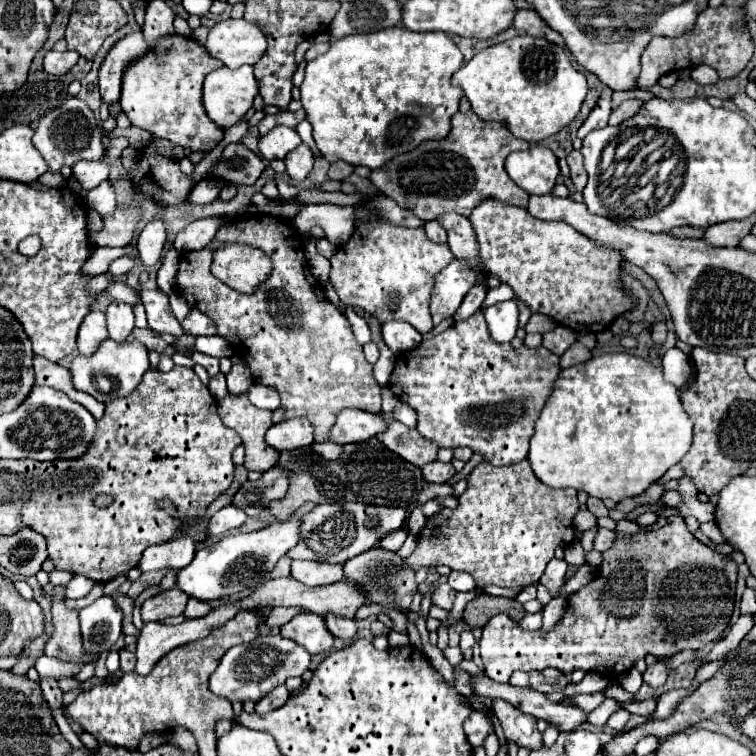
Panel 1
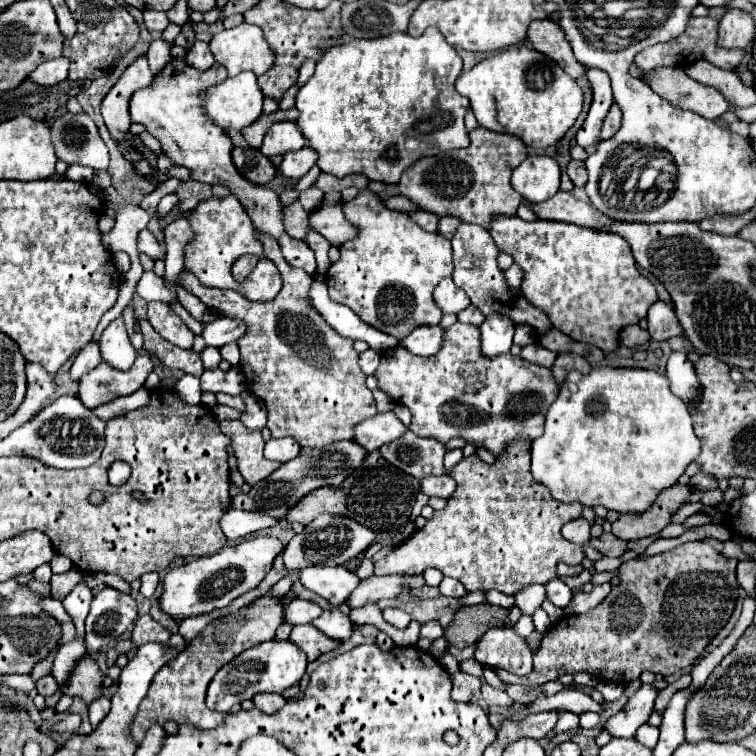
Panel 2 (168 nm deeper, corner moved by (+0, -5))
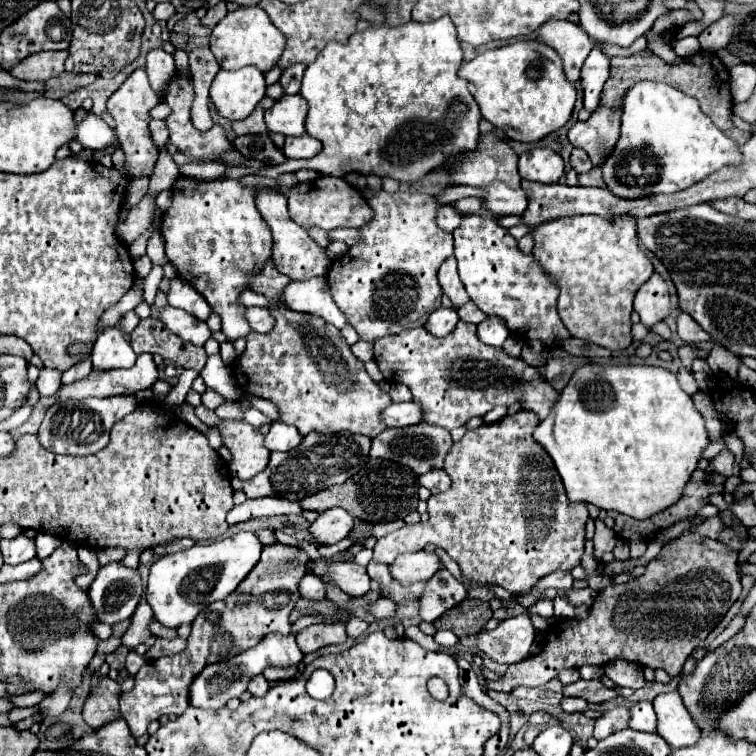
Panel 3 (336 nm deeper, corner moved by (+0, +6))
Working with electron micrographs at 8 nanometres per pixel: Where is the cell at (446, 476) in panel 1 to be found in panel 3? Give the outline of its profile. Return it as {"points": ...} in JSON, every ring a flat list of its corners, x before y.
{"points":[[430,470,430,472,422,474,418,480,420,480,420,484,422,484,424,488,428,488,432,494,444,492,444,490,450,486,450,476,448,476,444,470]]}

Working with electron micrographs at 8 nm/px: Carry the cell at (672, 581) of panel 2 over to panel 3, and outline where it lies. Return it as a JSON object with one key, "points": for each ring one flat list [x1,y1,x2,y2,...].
{"points":[[684,532,680,538,664,546,658,558,648,562,646,572,640,578,626,584,614,584,604,588,596,596,590,608,590,616,586,620,556,622,552,628,548,628,544,650,538,656,530,656,528,660,516,664,514,668,508,668,506,676,490,684,490,688,498,692,512,692,516,686,536,688,556,678,558,672,564,668,580,668,586,664,604,666,606,662,614,660,628,660,640,666,650,666,654,670,662,668,670,678,682,674,686,658,692,654,692,650,704,644,706,636,714,630,714,626,724,618,728,608,740,596,742,586,736,562,738,562,736,550,724,546,718,540,704,538,696,532]]}

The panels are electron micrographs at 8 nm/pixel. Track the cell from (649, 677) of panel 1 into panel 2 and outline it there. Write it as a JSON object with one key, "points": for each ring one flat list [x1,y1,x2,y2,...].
{"points":[[642,683,642,687,628,699,626,707,604,723,604,729,614,737,634,737,640,725,648,721,654,711,654,699,658,689,654,683]]}

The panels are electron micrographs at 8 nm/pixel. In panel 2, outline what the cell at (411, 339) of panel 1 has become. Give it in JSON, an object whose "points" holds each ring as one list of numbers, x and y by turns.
{"points":[[434,325,434,327,418,327,412,333,408,333,404,339,400,339,398,345,406,347,414,355,434,355,440,349,442,333,444,331,438,325]]}

